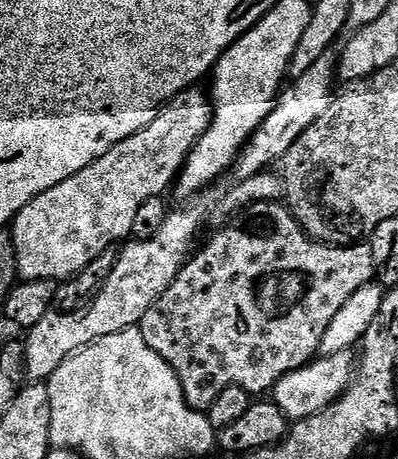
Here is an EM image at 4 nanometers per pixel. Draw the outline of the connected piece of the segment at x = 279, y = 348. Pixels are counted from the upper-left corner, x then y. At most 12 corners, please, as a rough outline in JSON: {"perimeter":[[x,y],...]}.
{"perimeter":[[283,201],[189,257],[142,316],[188,407],[260,396],[376,278]]}

